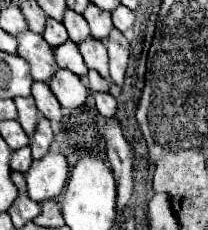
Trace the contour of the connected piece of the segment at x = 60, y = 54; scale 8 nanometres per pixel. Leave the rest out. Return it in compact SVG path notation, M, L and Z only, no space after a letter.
M66 41L64 45L60 45L60 47L54 49L54 55L56 55L56 63L58 63L60 69L68 69L68 71L72 71L78 77L82 77L82 75L88 73L86 65L84 65L84 59L80 57L80 51L78 51L76 43Z

